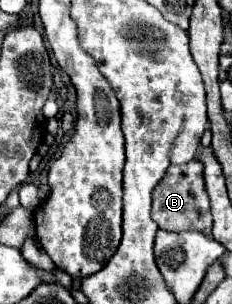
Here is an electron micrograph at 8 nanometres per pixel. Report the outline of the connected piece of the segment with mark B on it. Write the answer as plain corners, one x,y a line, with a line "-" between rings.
193,159
185,165
173,165
153,189
153,221
165,231
211,233
211,207
203,181
203,165

